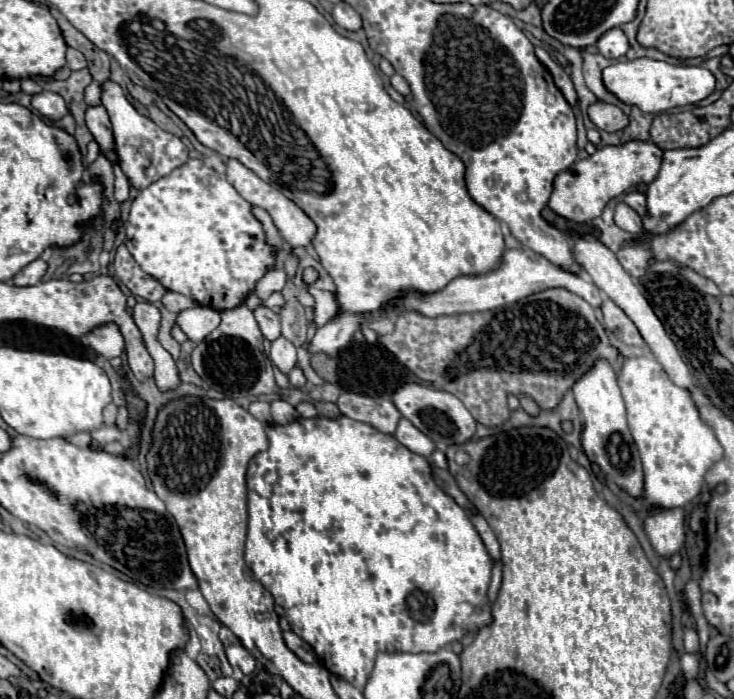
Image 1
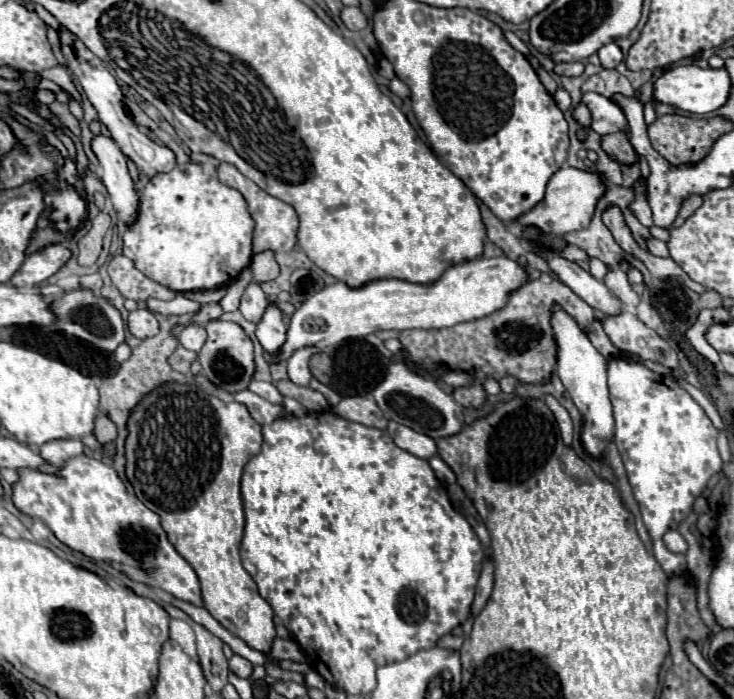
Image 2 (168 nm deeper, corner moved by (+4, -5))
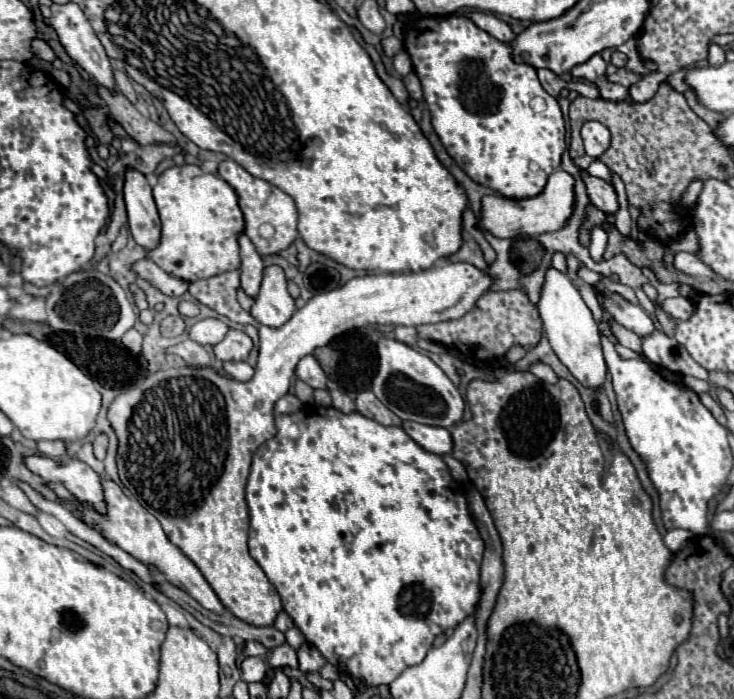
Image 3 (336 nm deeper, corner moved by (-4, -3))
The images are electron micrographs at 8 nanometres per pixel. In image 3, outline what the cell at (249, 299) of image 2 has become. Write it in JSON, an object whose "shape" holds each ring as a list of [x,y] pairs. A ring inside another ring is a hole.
{"shape":[[[241,233],[237,237],[237,241],[239,241],[239,257],[241,257],[241,265],[239,265],[241,287],[245,289],[247,295],[257,297],[259,285],[261,285],[261,273],[263,273],[263,267],[265,267],[263,259],[257,253],[255,245],[249,241],[247,235]]]}

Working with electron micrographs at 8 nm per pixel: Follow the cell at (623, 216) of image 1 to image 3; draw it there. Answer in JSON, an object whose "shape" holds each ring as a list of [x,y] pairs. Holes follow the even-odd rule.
{"shape":[[[677,253],[677,257],[675,257],[675,269],[683,271],[683,273],[689,273],[693,277],[709,277],[709,279],[715,279],[717,277],[713,273],[713,269],[709,269],[709,265],[705,265],[693,253]]]}

